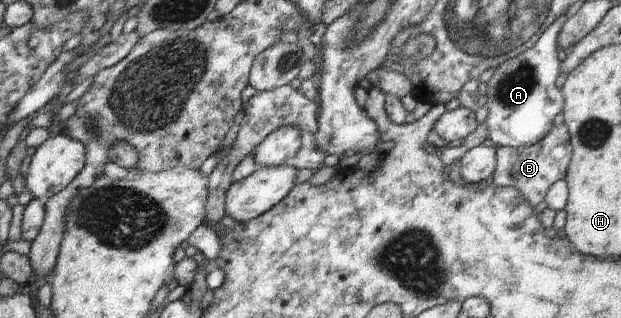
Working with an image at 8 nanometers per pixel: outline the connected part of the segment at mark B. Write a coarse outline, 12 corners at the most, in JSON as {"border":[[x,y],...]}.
{"border":[[552,126],[539,142],[496,147],[490,176],[539,209],[565,176],[568,130]]}

